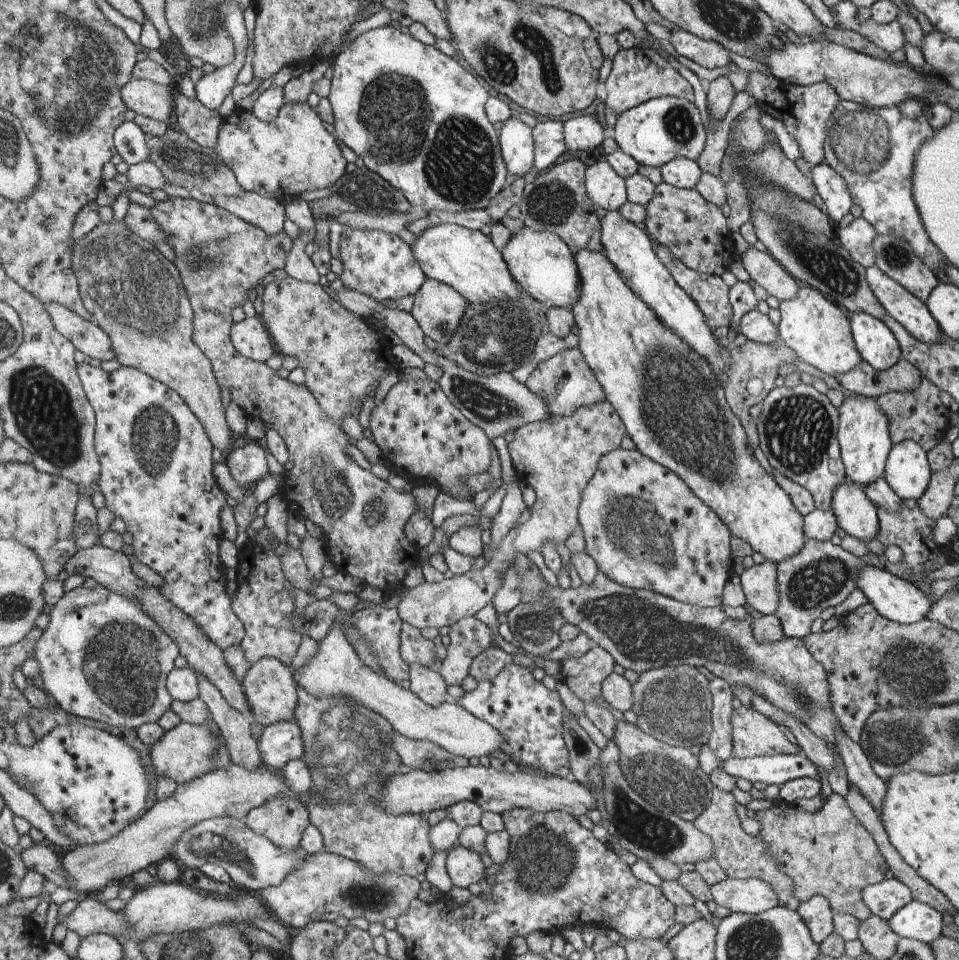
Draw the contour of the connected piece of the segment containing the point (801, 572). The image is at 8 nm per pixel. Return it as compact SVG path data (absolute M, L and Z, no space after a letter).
M808 539L796 556L778 563L779 605L775 615L781 620L785 636L799 639L808 636L812 622L820 616L822 610L841 603L857 587L858 573L866 565L872 565L872 562L866 563L864 559L830 540L820 542Z

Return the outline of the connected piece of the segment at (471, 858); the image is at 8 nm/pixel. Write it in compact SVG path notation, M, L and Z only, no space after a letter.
M460 844L448 854L445 865L454 886L460 888L468 888L470 884L480 882L486 876L485 867L476 851L470 852Z

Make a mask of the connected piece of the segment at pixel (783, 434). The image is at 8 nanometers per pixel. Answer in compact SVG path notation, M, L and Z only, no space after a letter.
M804 383L794 388L774 387L761 406L760 416L756 418L759 445L768 458L770 466L775 472L780 472L786 478L790 478L811 492L816 509L830 509L836 486L846 479L837 435L838 409L830 403L825 394L820 393L812 384L805 385Z

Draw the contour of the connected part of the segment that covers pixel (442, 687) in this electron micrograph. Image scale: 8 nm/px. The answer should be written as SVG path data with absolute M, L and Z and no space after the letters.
M411 664L409 689L420 697L427 705L436 708L449 699L447 694L447 681L444 677L428 667Z

